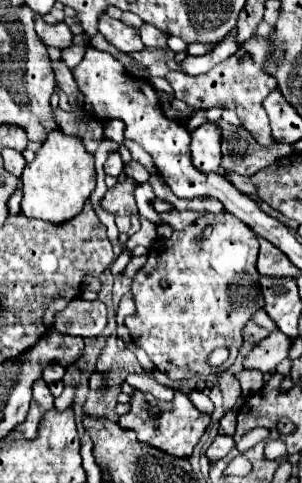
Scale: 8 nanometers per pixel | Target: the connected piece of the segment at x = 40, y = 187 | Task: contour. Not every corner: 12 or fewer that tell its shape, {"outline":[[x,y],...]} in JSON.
{"outline":[[49,131],[23,169],[21,213],[67,221],[93,193],[83,139]]}

